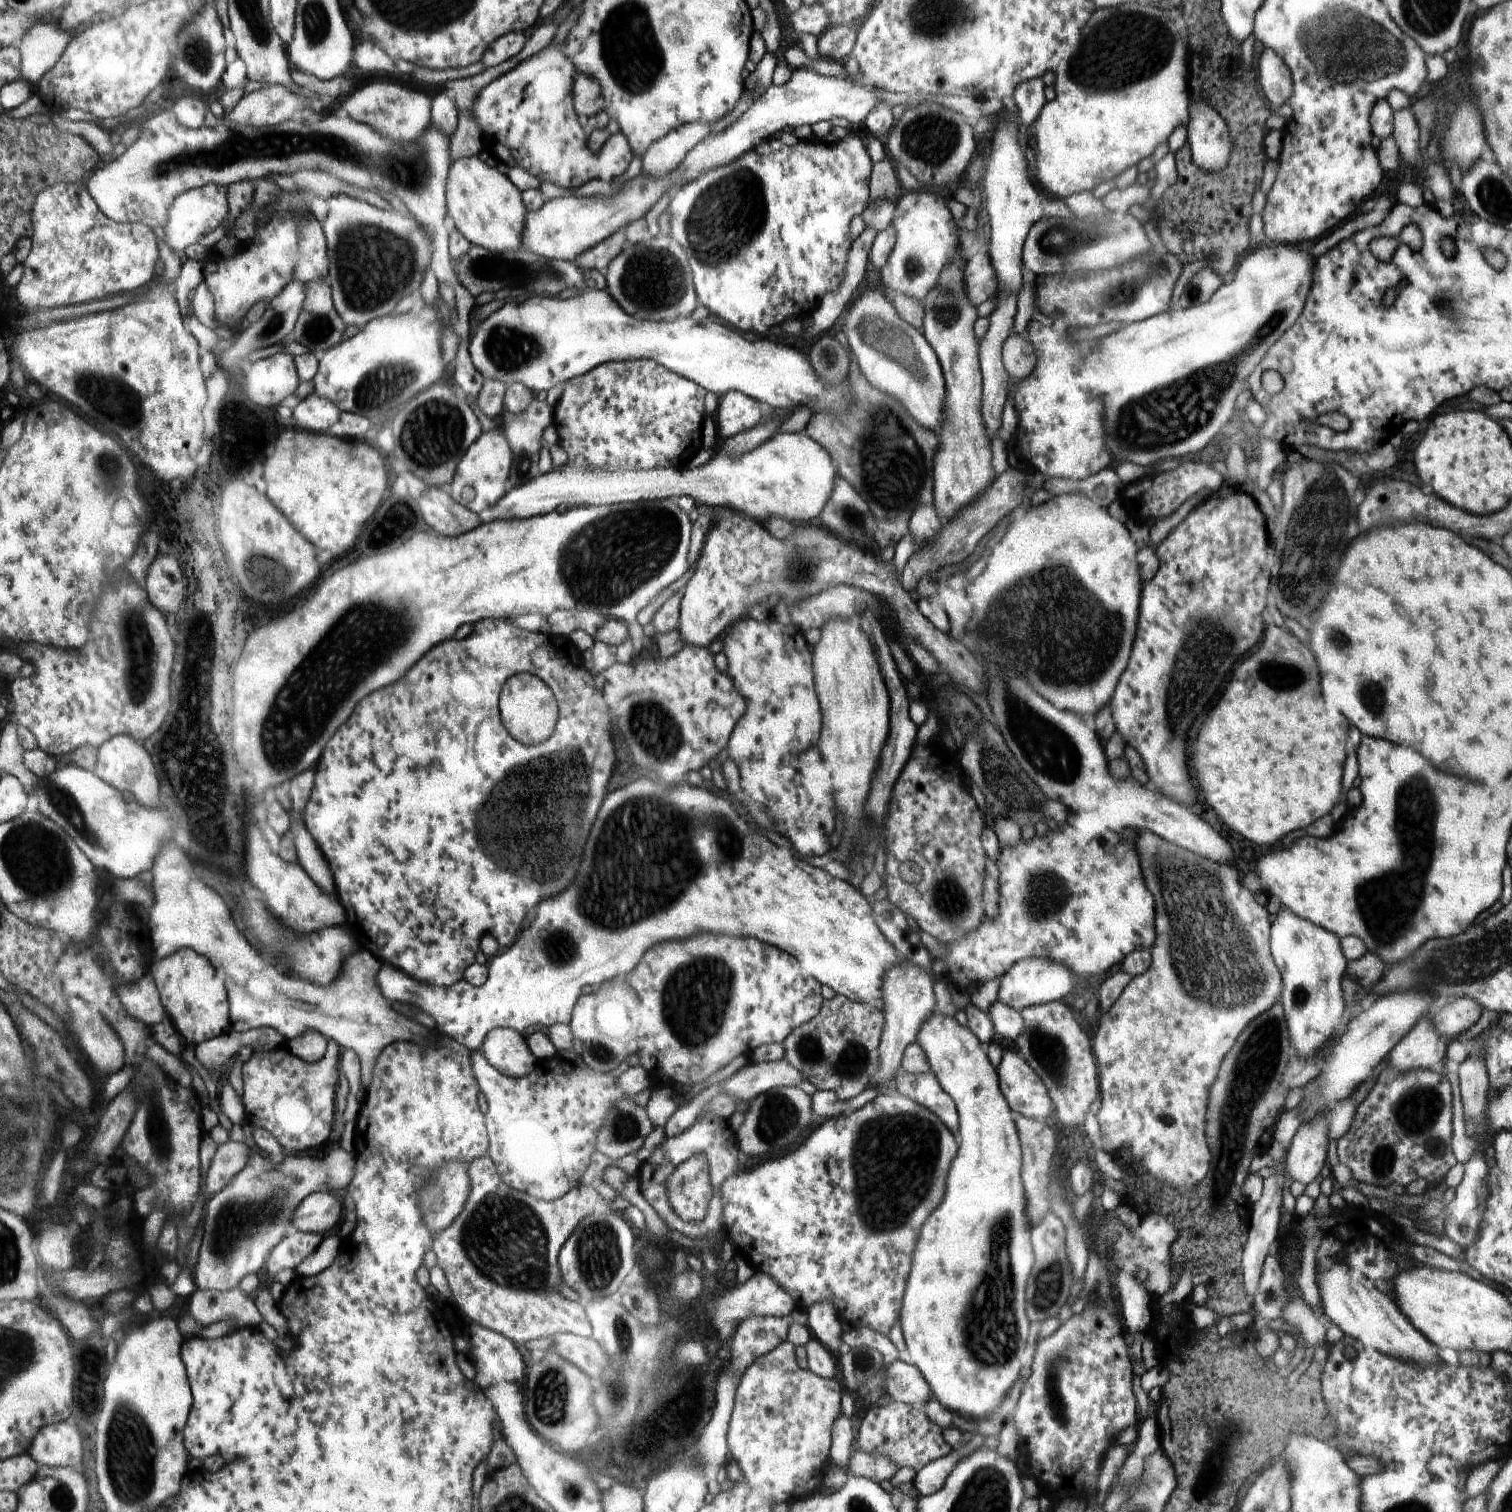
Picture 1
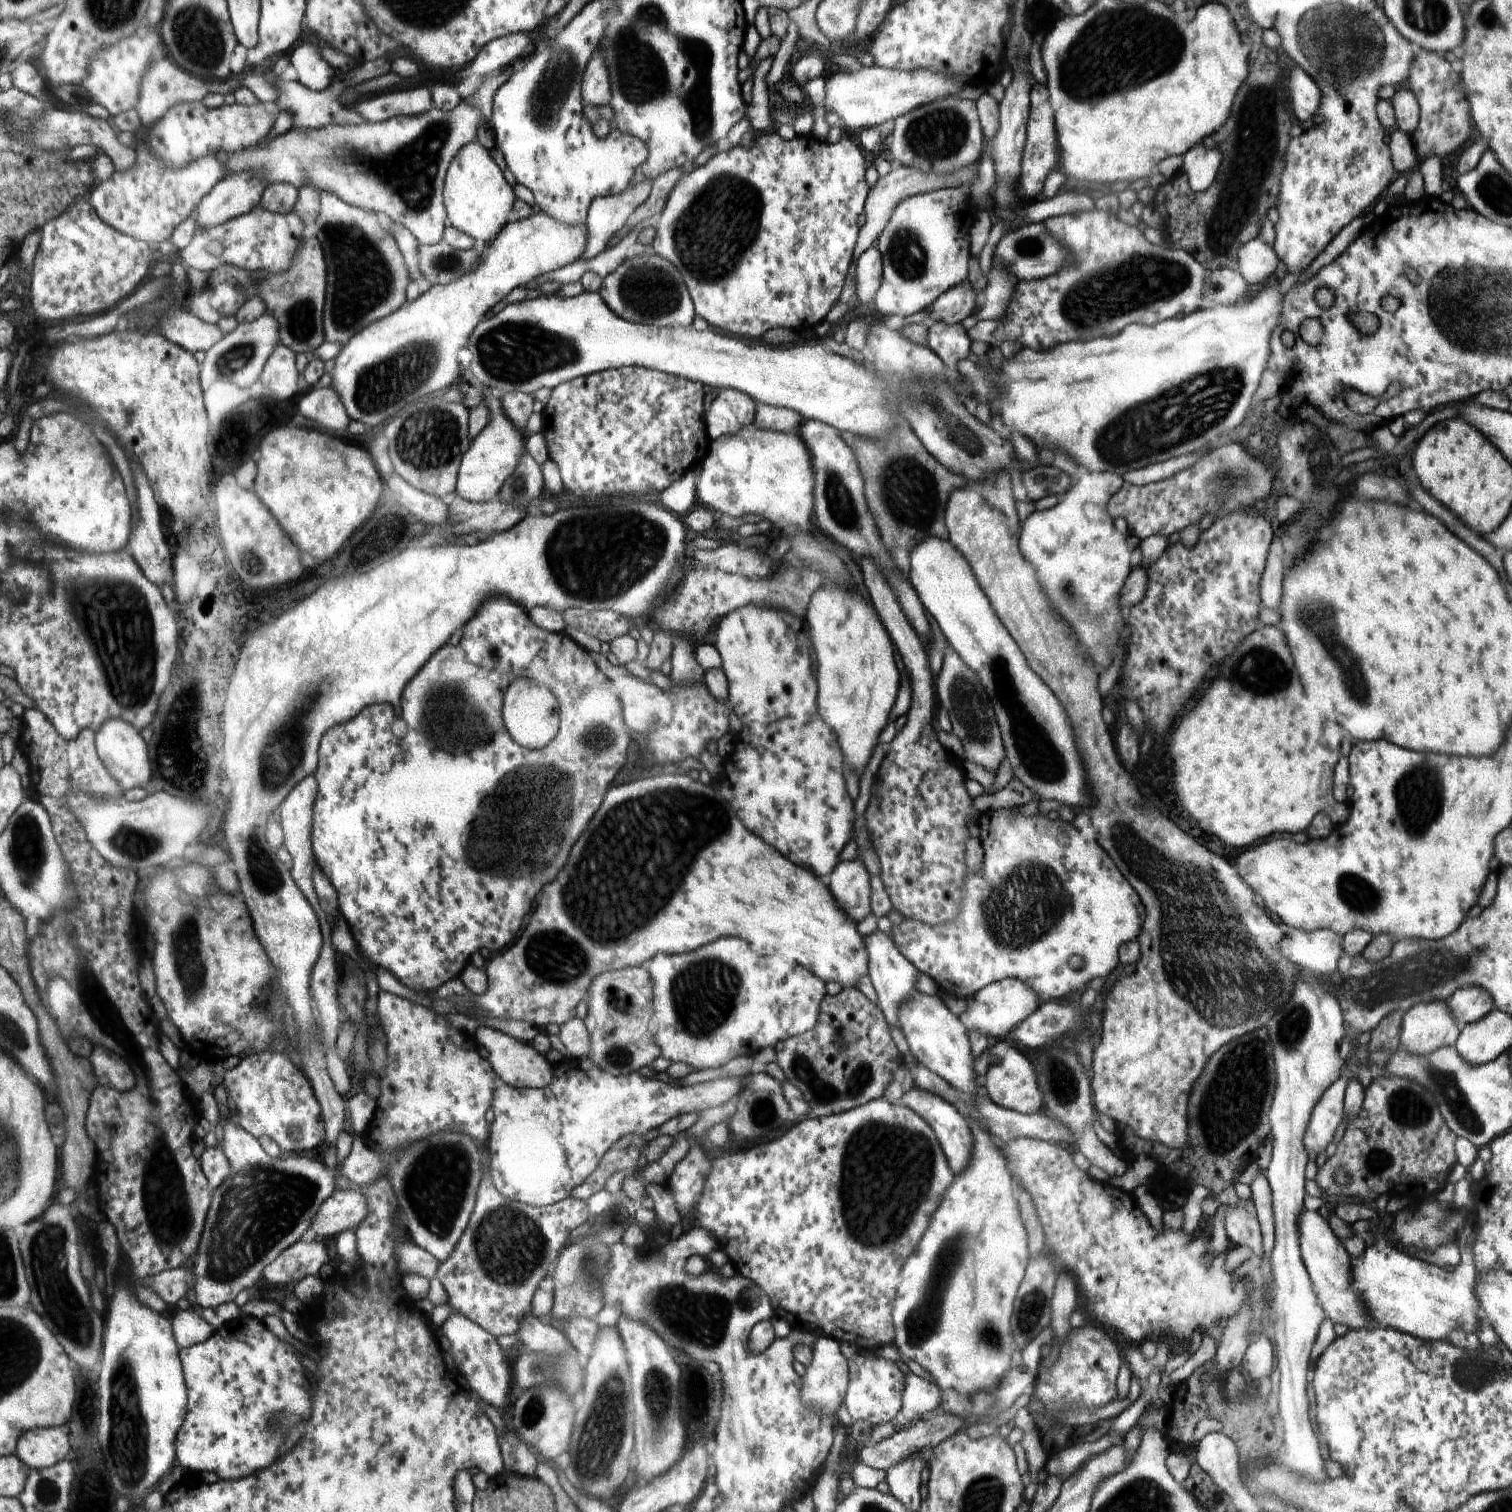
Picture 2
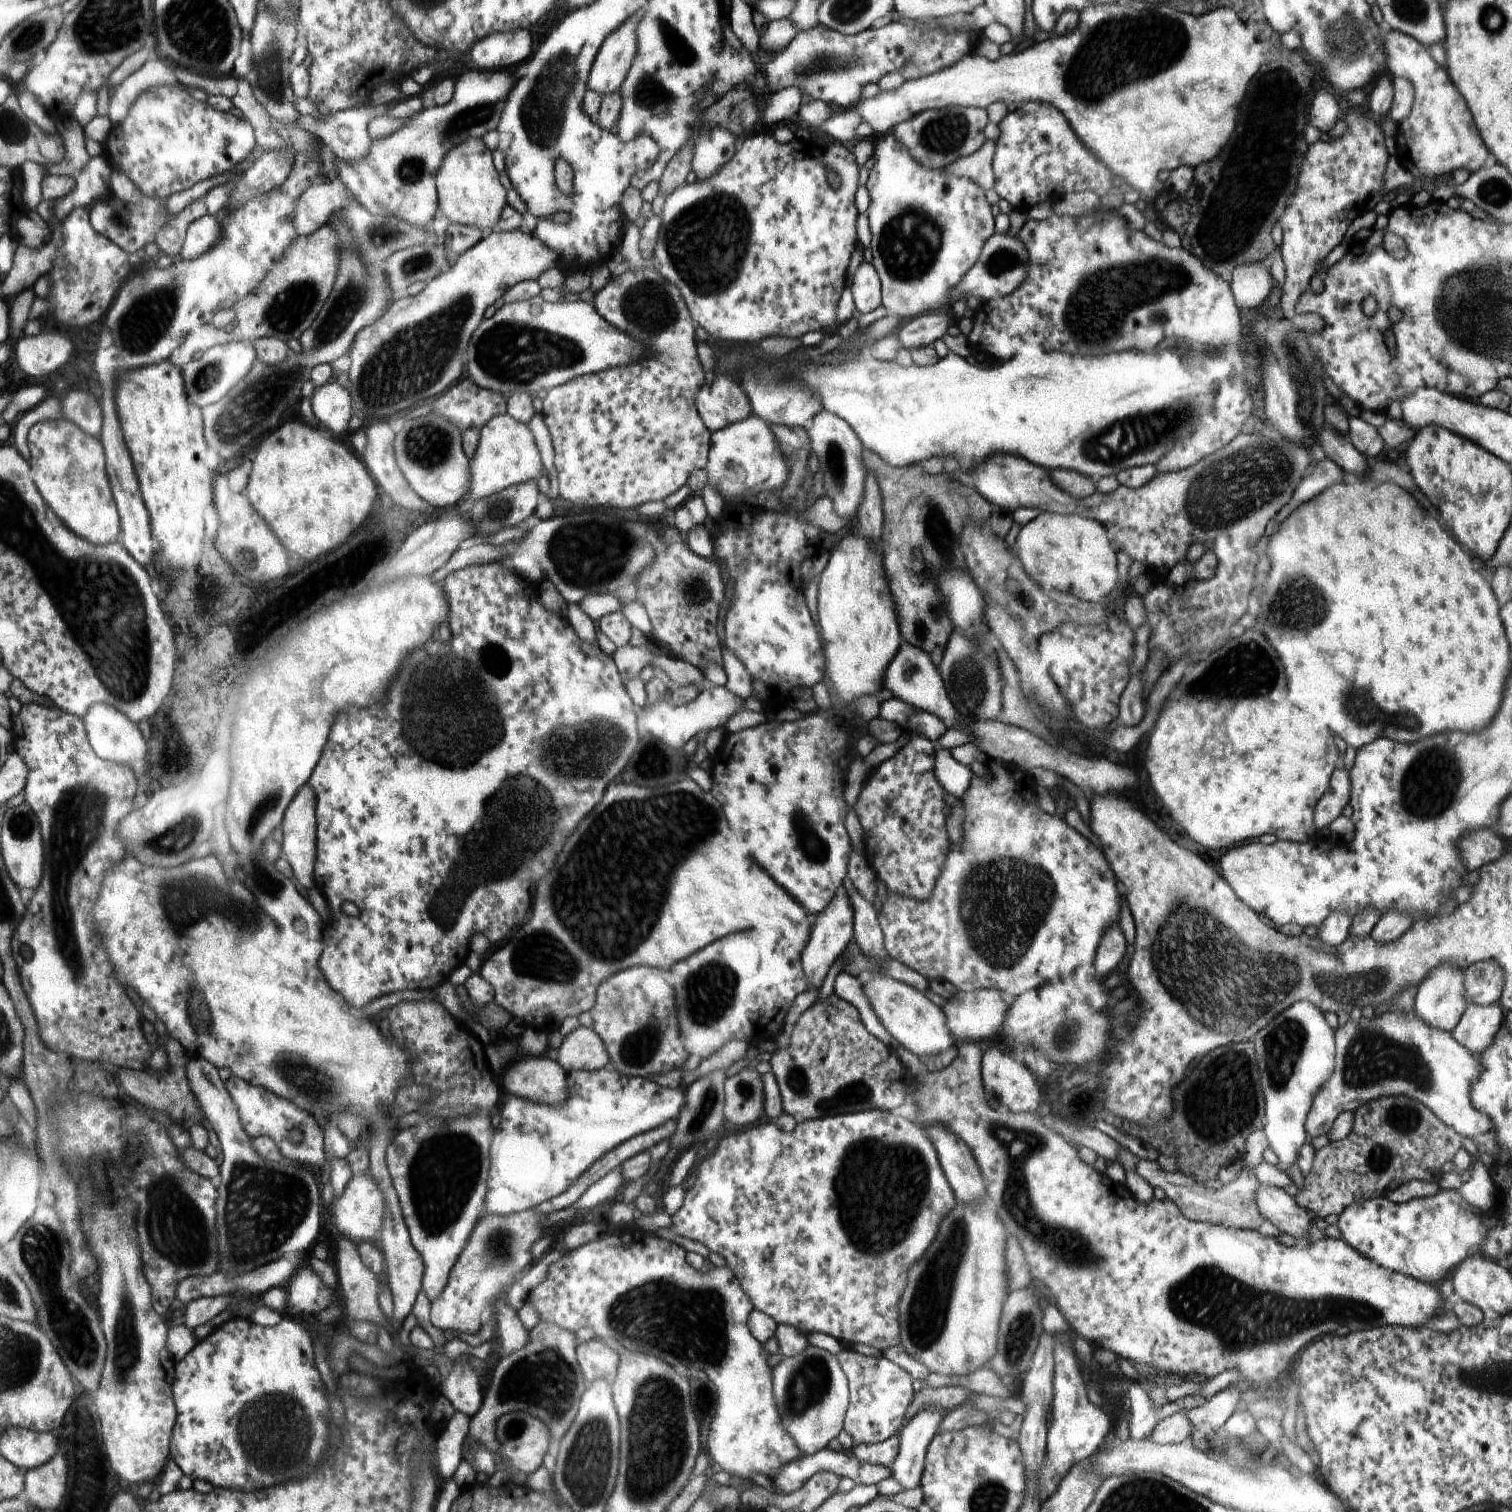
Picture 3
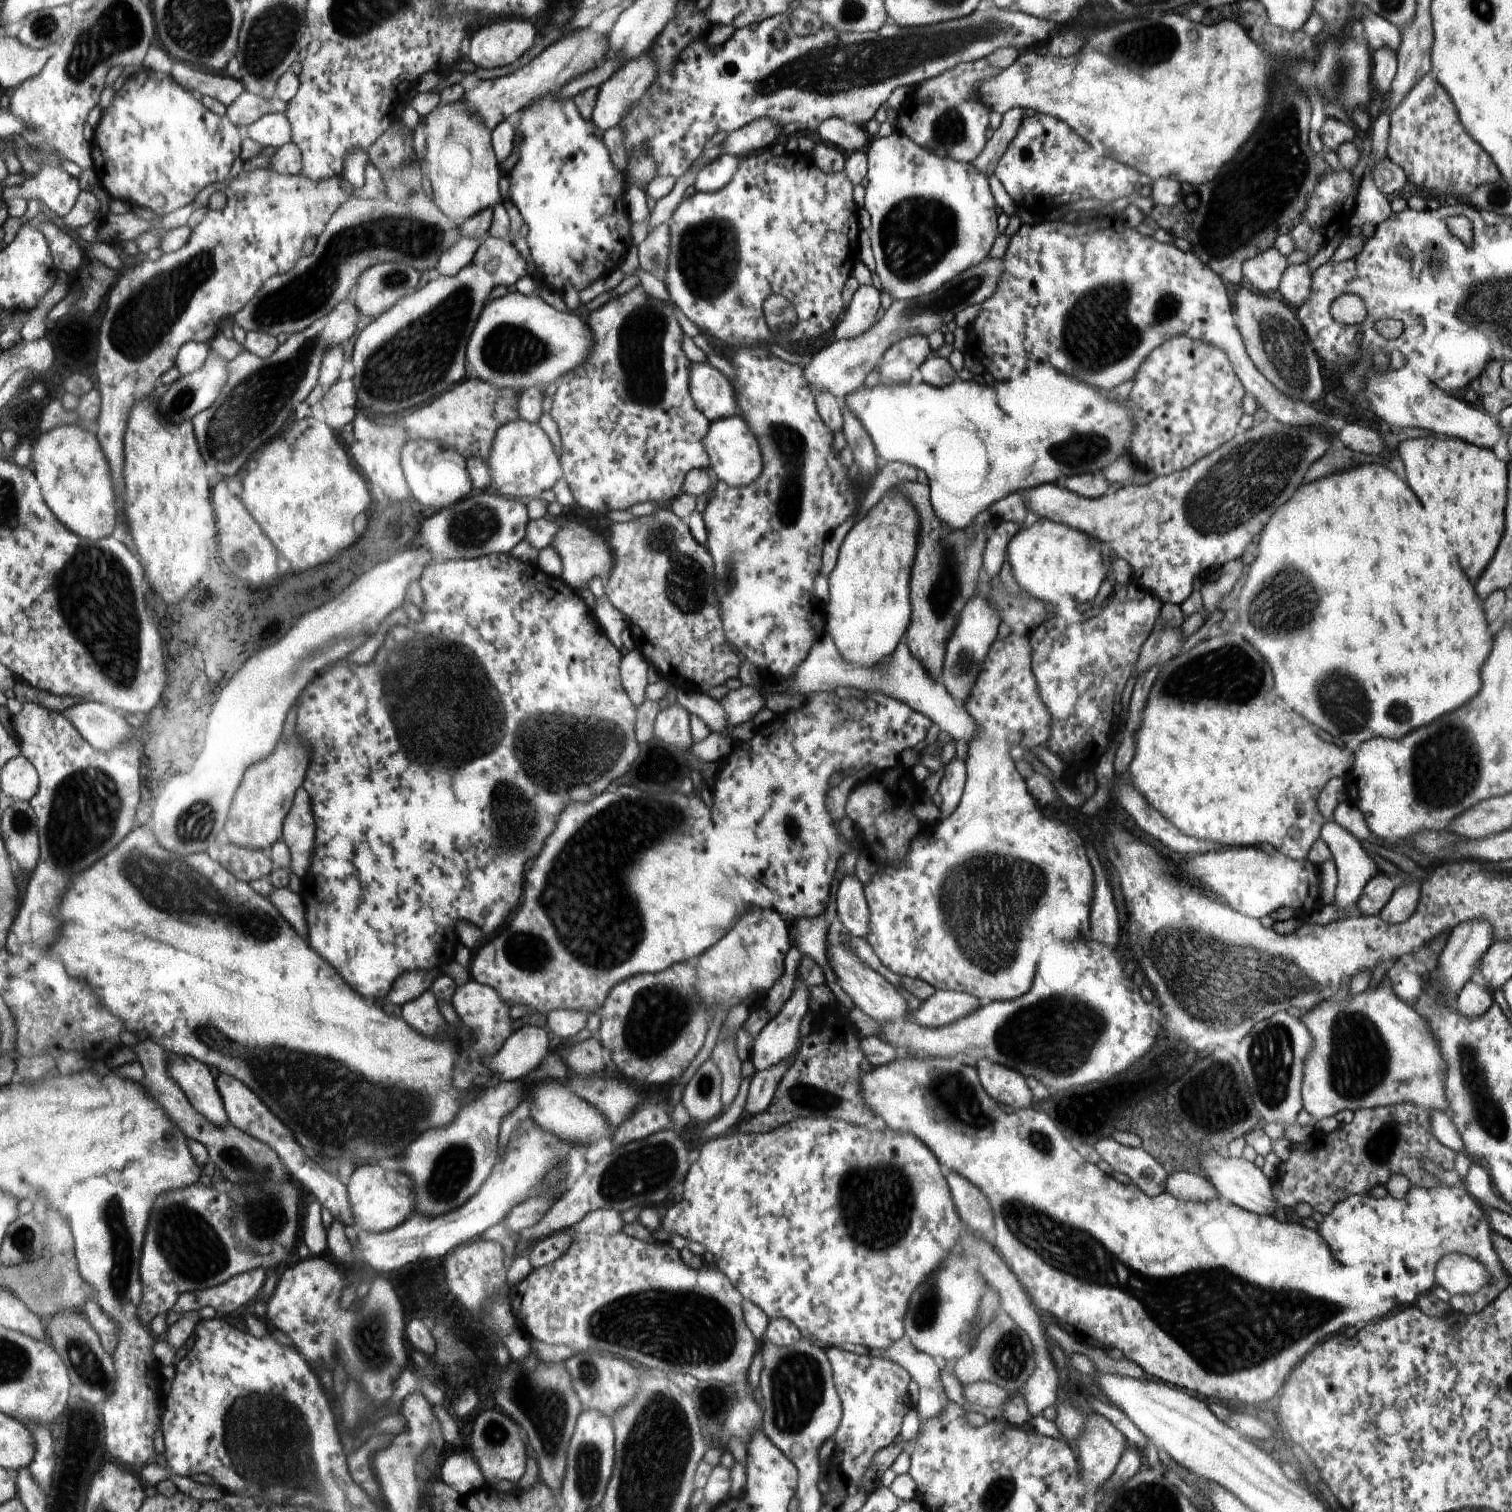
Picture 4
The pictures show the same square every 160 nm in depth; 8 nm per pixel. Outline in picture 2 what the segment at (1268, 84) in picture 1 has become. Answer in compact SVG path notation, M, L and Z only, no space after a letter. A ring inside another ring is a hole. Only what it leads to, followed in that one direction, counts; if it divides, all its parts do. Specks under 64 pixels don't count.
M1294 65L1290 68L1292 76L1290 76L1289 92L1290 102L1294 104L1294 112L1300 120L1305 121L1314 114L1319 113L1321 105L1321 92L1316 82L1308 76L1302 69Z

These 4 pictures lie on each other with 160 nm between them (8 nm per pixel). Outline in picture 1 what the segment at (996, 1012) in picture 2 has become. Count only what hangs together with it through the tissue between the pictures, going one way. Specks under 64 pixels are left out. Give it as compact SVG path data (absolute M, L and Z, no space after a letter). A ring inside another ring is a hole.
M1048 959L1018 961L1010 970L1007 970L1002 975L1003 979L998 988L997 1000L1011 1006L1018 1012L1034 1005L1049 1003L1052 1000L1060 1000L1066 994L1070 994L1070 990L1074 988L1074 980L1072 980L1070 974L1067 969Z

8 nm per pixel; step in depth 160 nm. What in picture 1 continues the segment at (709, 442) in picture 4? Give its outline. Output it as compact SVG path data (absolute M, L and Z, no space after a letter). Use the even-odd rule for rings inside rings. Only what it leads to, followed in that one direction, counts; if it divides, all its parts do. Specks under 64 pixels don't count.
M778 433L756 448L741 455L732 456L719 445L716 453L705 464L693 469L678 470L674 467L655 469L615 470L615 471L583 471L572 466L553 468L551 472L540 474L526 484L509 488L508 493L496 506L492 507L494 521L508 519L527 519L550 514L560 504L566 504L570 509L576 507L591 507L592 505L615 505L638 502L650 499L675 499L676 497L692 497L697 506L703 509L718 507L731 508L740 511L749 519L768 520L782 518L795 523L807 523L812 516L822 514L828 506L838 480L838 468L832 460L832 455L822 444L816 442L804 433Z

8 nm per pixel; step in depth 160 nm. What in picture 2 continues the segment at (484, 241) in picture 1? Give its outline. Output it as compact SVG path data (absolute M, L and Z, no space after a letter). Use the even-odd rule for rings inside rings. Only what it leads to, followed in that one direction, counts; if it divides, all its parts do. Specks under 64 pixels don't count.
M478 139L469 142L459 150L458 156L450 162L444 189L447 217L450 224L471 236L478 246L494 244L502 230L513 216L515 190L506 184L502 170L482 148Z

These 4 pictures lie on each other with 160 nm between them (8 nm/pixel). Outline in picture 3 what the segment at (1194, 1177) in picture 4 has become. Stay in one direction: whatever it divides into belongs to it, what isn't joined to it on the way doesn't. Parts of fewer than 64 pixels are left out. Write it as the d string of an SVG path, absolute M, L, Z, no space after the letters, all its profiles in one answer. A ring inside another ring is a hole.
M1263 1129L1255 1130L1248 1135L1244 1145L1245 1151L1242 1160L1244 1168L1236 1180L1222 1184L1221 1188L1212 1189L1202 1185L1200 1181L1194 1180L1183 1172L1169 1172L1160 1167L1158 1161L1147 1161L1138 1159L1137 1173L1140 1178L1150 1183L1150 1186L1160 1187L1163 1193L1179 1208L1182 1216L1193 1221L1209 1222L1210 1224L1223 1224L1227 1227L1258 1229L1262 1216L1256 1208L1254 1193L1258 1188L1259 1181L1252 1170L1264 1159L1262 1154L1269 1147Z

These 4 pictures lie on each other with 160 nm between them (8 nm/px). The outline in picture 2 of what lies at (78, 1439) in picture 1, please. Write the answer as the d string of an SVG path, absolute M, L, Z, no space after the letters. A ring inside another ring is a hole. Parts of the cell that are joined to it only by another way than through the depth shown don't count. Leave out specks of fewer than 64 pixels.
M60 1428L34 1429L24 1434L18 1446L18 1456L33 1469L47 1469L66 1459L72 1450L68 1434Z

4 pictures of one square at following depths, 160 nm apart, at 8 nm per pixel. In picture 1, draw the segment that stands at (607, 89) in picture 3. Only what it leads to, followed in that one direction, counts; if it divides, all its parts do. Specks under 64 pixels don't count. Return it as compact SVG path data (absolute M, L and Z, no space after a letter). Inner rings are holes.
M578 75L575 82L575 111L582 118L594 117L606 109L600 83L591 76Z

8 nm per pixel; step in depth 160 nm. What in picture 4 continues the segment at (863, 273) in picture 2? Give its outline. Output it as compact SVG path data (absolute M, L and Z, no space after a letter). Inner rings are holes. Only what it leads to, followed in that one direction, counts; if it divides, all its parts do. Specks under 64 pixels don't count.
M858 285L847 313L836 327L837 340L858 338L876 322L876 314L881 306L880 294L873 285Z

